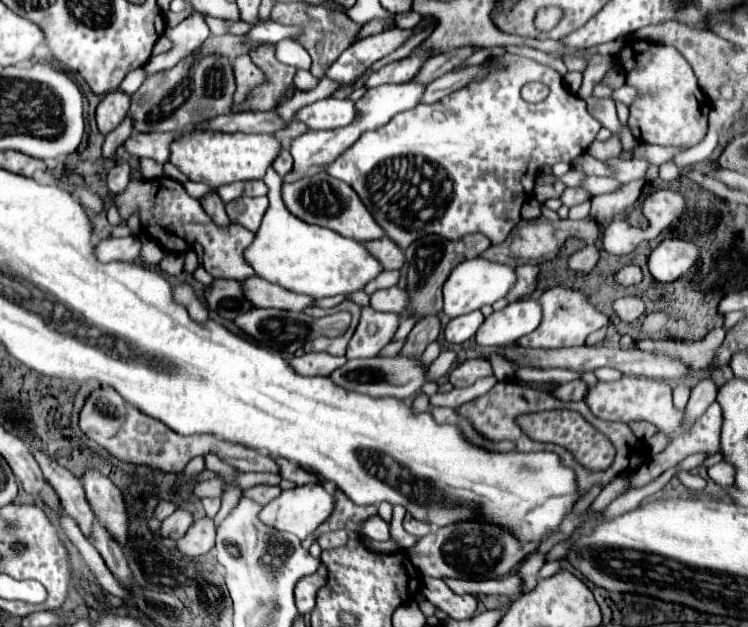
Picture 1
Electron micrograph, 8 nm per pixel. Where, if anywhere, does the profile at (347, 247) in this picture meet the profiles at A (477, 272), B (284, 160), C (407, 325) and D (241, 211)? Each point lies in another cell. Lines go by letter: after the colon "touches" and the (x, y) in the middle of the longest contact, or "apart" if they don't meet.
A: apart
B: touches (276, 172)
C: apart
D: touches (264, 214)

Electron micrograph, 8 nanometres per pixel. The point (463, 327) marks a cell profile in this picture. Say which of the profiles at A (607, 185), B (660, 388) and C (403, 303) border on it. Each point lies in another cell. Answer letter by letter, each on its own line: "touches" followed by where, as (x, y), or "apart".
A: apart
B: apart
C: apart

